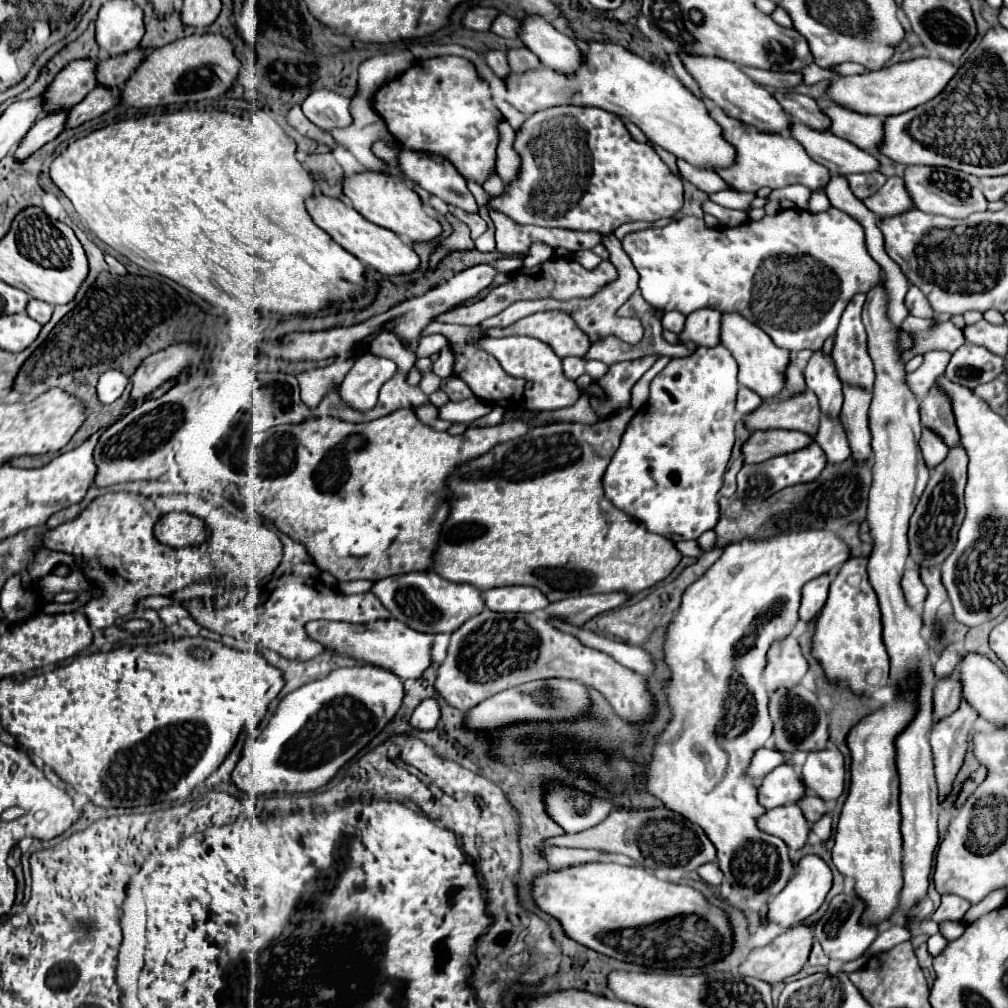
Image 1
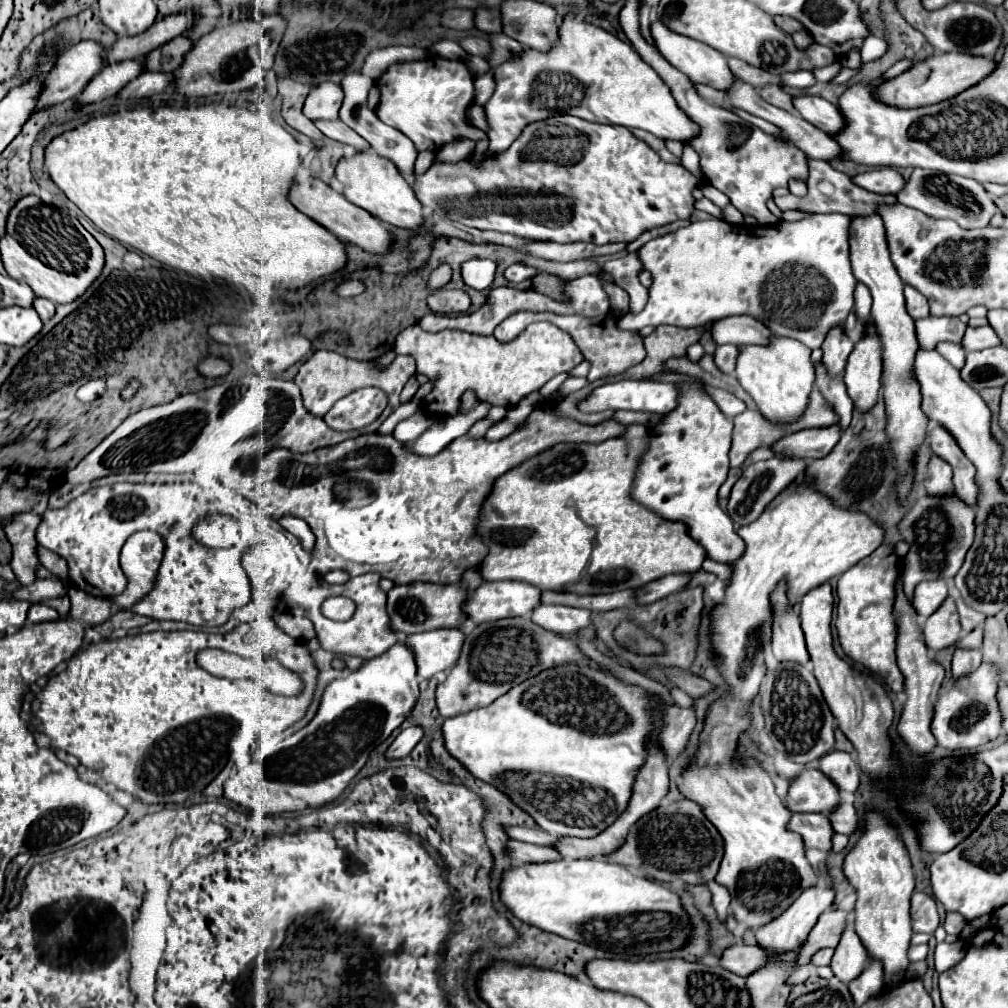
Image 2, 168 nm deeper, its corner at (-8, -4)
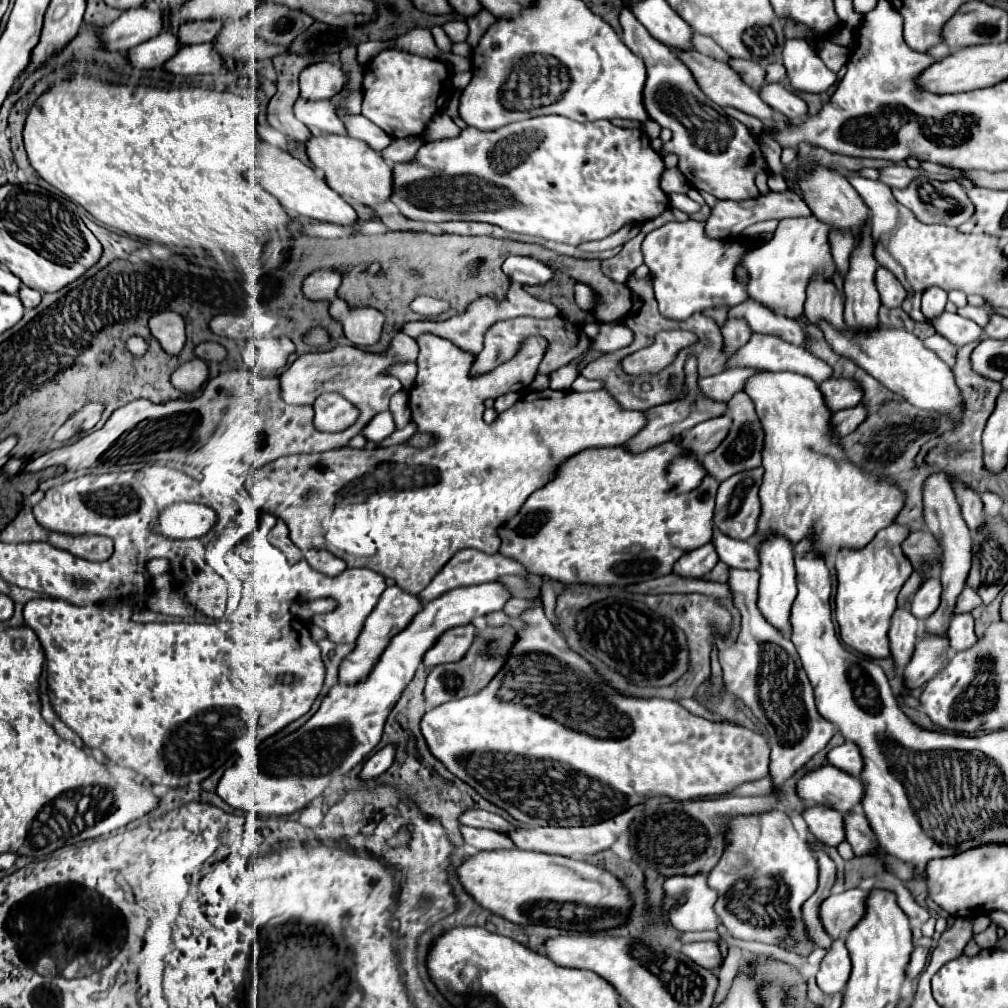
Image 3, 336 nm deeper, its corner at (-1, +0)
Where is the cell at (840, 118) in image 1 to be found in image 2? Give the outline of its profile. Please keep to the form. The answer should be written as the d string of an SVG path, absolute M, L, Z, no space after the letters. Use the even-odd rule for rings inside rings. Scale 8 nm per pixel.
M793 97L795 111L809 123L813 123L821 131L835 133L839 131L845 121L841 119L841 113L837 111L837 105L821 99L821 97Z

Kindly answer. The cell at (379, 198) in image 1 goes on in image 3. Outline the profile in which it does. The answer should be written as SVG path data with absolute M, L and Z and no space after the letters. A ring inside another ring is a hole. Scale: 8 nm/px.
M314 135L306 145L308 157L316 167L322 167L326 173L326 183L340 195L352 197L366 207L390 201L392 189L392 167L386 165L382 155L370 151L364 143L350 139L348 135Z

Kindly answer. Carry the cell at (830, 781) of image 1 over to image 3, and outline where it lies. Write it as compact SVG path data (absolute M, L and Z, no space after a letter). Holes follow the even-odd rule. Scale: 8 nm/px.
M850 741L840 747L830 749L826 759L830 765L846 771L852 777L858 777L862 771L862 757L858 755L858 747L854 747L854 743L850 743Z

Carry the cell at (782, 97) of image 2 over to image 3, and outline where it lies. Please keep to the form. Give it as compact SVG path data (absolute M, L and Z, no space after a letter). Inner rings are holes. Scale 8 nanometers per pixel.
M732 59L730 67L740 73L742 81L752 87L754 91L760 91L760 87L766 83L766 69L760 67L754 61L744 61L744 59Z

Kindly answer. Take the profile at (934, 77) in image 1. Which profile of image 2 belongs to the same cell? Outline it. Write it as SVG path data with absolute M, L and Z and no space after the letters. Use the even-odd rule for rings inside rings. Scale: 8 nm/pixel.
M961 53L933 55L929 59L917 61L909 71L901 73L899 77L881 83L881 87L877 87L877 97L887 105L905 107L905 109L935 105L939 101L951 99L953 95L959 95L961 91L969 89L973 83L979 83L981 79L985 79L985 75L989 75L989 71L993 71L993 67L995 67L993 59L979 55L961 55Z

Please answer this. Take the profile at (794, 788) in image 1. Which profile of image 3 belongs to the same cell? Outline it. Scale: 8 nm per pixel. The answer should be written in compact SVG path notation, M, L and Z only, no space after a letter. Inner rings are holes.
M822 765L808 771L796 785L796 793L804 801L814 801L818 805L828 805L840 813L850 811L862 799L862 783L846 775L844 771Z

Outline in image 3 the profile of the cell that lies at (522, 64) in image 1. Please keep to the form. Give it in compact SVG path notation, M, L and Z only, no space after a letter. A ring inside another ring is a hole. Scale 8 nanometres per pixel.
M480 11L478 15L474 15L474 19L466 19L468 27L470 27L470 35L468 35L468 45L470 47L478 47L480 39L484 37L484 33L488 31L488 27L492 23L496 23L496 17L490 15L490 11Z

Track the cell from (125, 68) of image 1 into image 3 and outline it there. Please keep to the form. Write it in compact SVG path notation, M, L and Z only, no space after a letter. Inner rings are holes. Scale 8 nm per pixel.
M190 21L178 29L178 43L180 47L196 45L196 43L212 43L218 35L222 21Z

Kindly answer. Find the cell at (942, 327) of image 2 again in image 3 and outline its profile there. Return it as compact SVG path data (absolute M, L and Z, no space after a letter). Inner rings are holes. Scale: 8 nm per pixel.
M930 287L930 291L926 291L926 295L922 295L922 313L928 321L934 321L936 317L940 317L944 313L946 307L946 291L942 291L940 287Z

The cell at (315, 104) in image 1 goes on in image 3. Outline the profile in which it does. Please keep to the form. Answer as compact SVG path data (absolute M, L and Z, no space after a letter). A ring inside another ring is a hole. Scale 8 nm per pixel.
M330 63L310 65L300 75L300 97L306 101L334 99L342 87L342 71Z

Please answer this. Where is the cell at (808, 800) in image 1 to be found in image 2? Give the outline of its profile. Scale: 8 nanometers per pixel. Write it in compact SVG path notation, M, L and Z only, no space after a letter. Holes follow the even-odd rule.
M843 801L831 815L831 825L835 829L835 833L843 833L843 835L851 835L857 831L859 827L859 817L857 817L857 811L851 803Z

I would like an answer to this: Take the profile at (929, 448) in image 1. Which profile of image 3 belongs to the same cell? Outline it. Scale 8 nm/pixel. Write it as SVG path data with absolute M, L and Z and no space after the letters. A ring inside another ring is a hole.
M932 473L924 485L922 485L922 497L924 497L924 521L926 527L930 529L930 533L936 537L938 545L940 545L940 581L942 581L942 603L940 607L934 611L934 615L930 615L924 621L924 629L930 633L946 633L946 627L950 625L952 619L952 609L956 603L956 597L960 595L960 591L966 585L966 571L970 571L970 531L966 521L960 515L960 505L958 499L952 491L950 479L946 477L946 473Z

